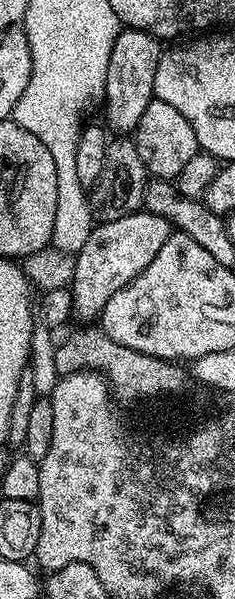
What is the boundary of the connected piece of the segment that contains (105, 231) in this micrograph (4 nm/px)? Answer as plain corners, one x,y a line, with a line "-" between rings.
146,211
125,215
125,219
98,222
85,247
74,254
75,270
69,286
72,314
83,320
80,322
94,322
91,320
94,317
96,320
102,314
105,303
109,303
109,299
113,299
121,287
133,283
133,279
137,279
137,275
141,275
141,271
153,263
157,251
165,247
165,239
169,239
172,232
173,226
165,218

